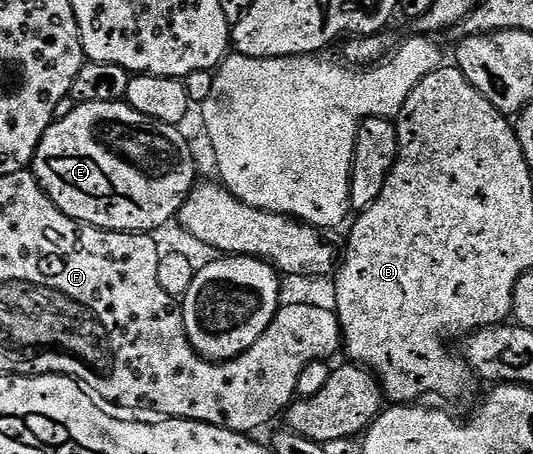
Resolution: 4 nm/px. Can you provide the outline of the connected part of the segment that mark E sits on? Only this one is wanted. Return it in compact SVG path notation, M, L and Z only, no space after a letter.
M127 101L111 102L110 104L77 104L74 112L65 118L56 118L52 125L42 136L42 140L36 149L36 157L32 159L31 171L40 181L41 188L48 193L48 198L63 214L70 216L76 222L84 222L88 226L97 226L103 230L126 230L129 232L156 232L159 226L164 226L168 221L175 219L184 202L188 198L193 186L197 185L196 158L192 155L192 146L188 138L183 134L180 126L162 124L158 120L150 120L150 116L142 116Z

